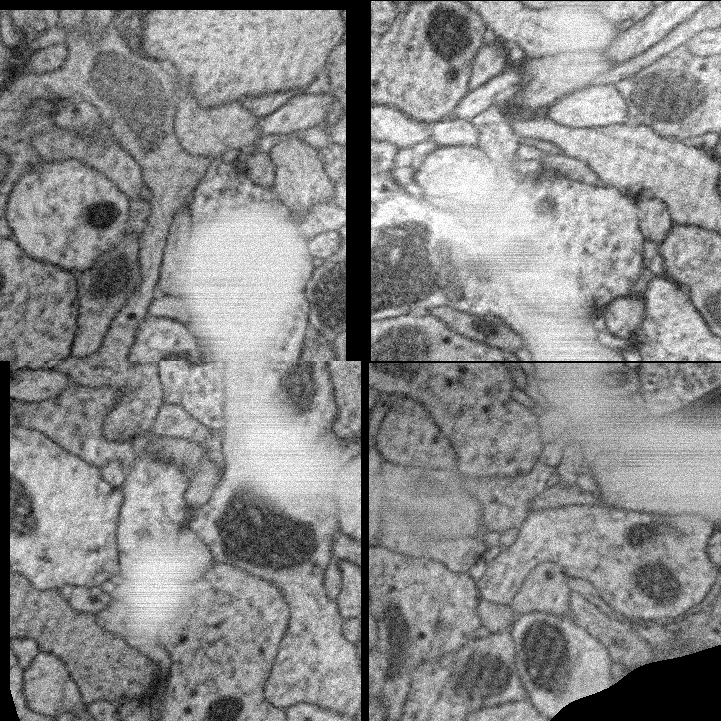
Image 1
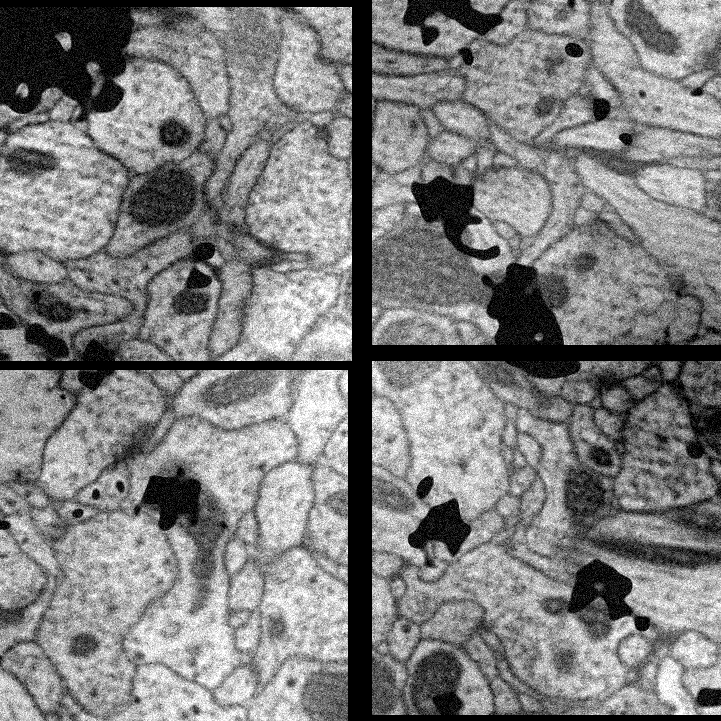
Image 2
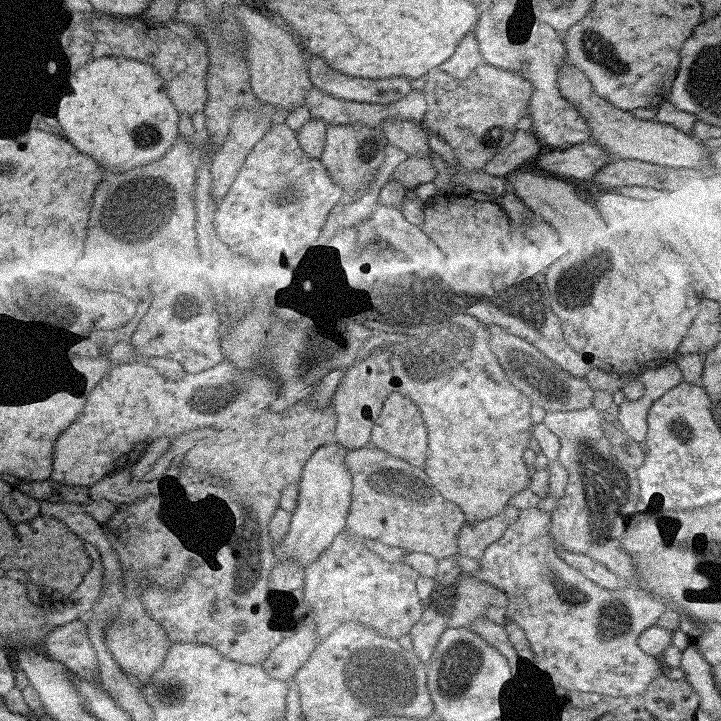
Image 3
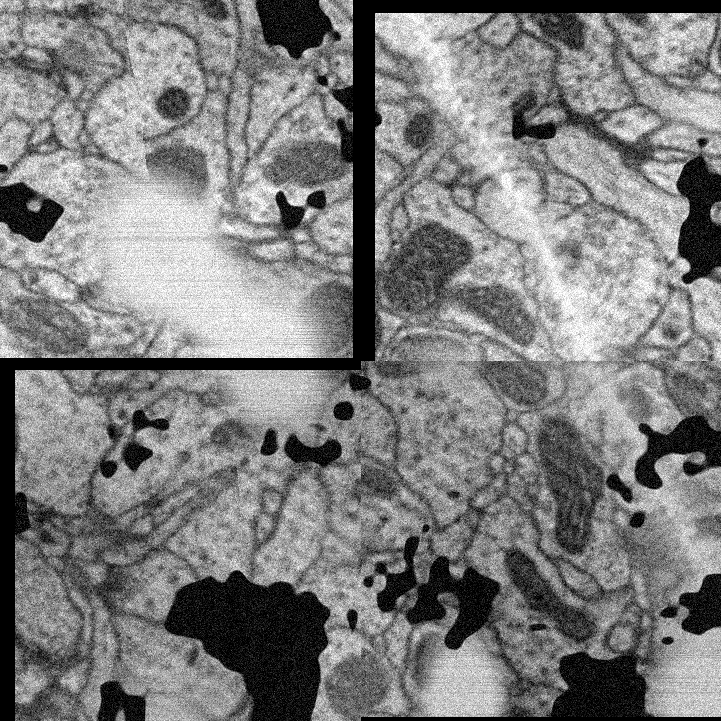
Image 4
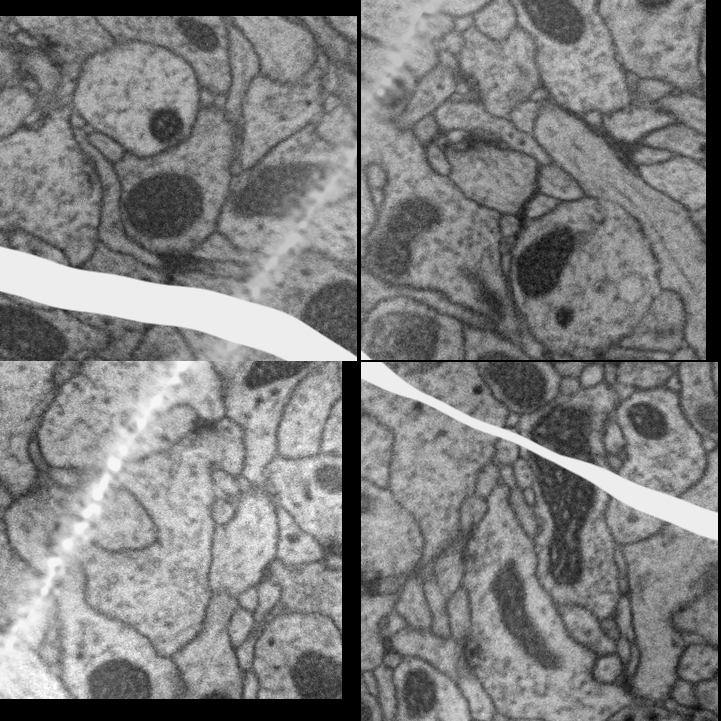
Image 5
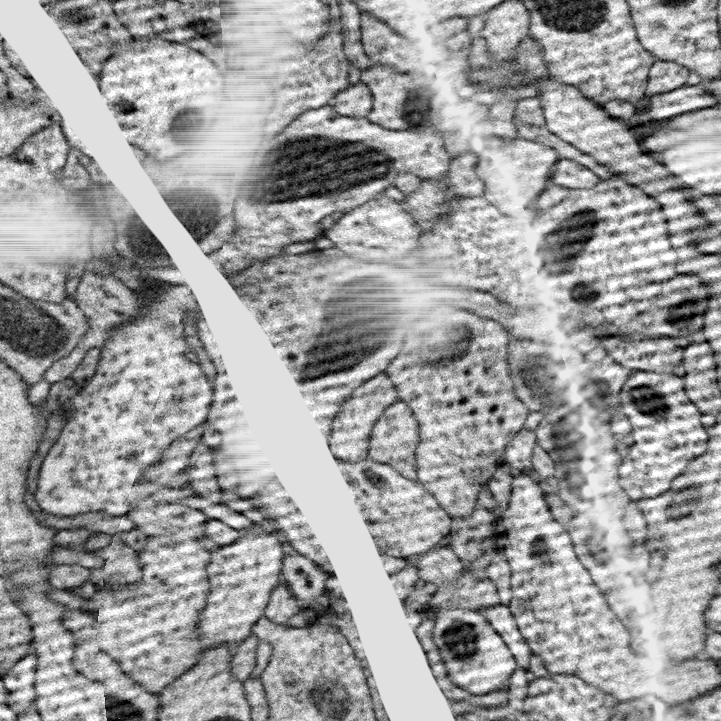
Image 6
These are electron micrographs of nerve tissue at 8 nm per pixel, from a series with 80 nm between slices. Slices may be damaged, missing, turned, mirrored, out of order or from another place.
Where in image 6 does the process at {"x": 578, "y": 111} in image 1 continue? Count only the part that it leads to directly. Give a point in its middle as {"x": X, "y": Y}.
{"x": 709, "y": 168}

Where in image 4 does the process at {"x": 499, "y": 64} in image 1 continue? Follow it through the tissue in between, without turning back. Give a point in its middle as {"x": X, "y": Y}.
{"x": 550, "y": 115}

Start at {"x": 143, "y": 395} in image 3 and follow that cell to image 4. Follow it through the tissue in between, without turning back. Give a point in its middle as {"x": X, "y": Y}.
{"x": 179, "y": 439}

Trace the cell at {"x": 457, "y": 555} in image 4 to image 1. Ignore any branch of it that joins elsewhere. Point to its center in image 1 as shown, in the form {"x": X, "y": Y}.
{"x": 503, "y": 504}

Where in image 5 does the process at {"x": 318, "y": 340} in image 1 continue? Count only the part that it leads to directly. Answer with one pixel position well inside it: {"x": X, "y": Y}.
{"x": 301, "y": 422}

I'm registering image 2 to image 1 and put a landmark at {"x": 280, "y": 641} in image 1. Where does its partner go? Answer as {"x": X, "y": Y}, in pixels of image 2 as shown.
{"x": 164, "y": 601}

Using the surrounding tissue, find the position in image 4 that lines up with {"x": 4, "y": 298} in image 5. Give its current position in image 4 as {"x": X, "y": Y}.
{"x": 23, "y": 286}

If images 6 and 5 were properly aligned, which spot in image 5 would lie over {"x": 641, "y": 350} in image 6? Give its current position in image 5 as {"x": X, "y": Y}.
{"x": 636, "y": 369}

